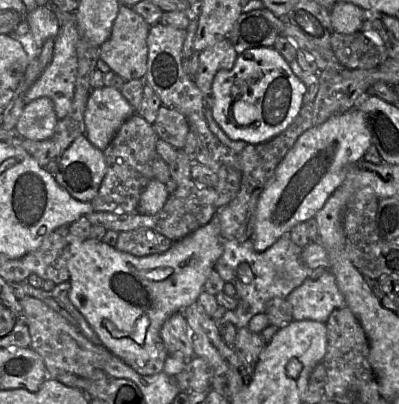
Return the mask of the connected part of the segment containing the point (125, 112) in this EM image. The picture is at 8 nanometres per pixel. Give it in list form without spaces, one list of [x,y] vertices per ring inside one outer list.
[[[102,87],[92,89],[85,114],[85,135],[99,150],[110,144],[120,126],[136,114],[119,89]]]

